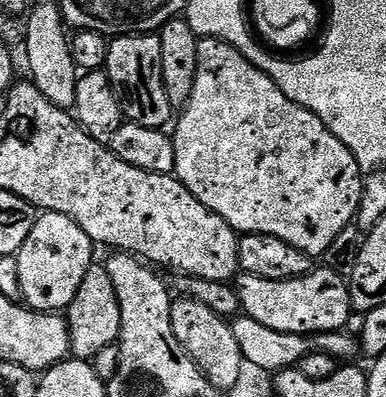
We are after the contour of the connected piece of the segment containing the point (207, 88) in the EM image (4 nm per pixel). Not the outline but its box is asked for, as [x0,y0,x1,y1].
[175,38,365,256]

